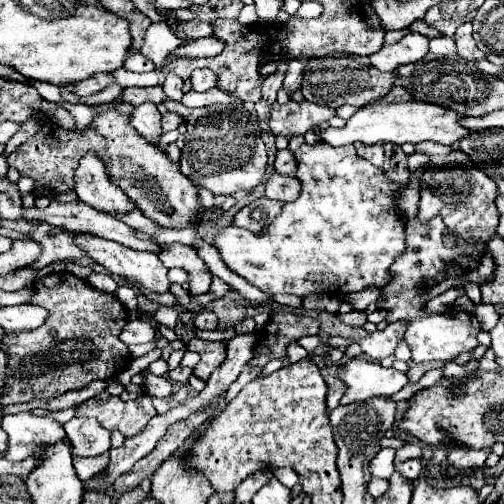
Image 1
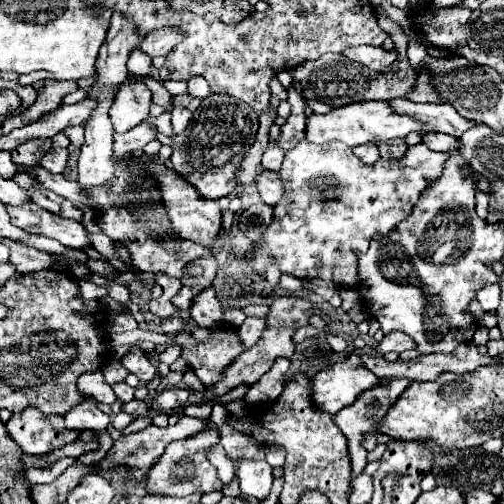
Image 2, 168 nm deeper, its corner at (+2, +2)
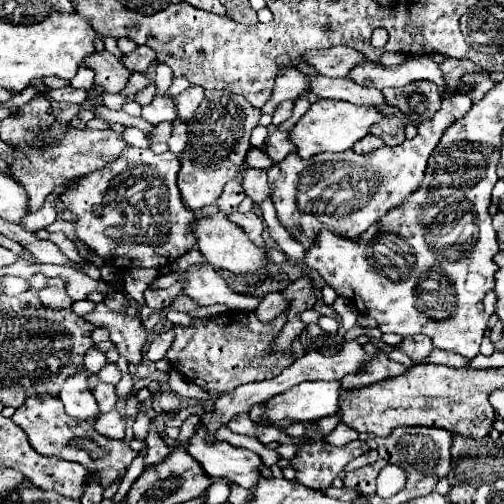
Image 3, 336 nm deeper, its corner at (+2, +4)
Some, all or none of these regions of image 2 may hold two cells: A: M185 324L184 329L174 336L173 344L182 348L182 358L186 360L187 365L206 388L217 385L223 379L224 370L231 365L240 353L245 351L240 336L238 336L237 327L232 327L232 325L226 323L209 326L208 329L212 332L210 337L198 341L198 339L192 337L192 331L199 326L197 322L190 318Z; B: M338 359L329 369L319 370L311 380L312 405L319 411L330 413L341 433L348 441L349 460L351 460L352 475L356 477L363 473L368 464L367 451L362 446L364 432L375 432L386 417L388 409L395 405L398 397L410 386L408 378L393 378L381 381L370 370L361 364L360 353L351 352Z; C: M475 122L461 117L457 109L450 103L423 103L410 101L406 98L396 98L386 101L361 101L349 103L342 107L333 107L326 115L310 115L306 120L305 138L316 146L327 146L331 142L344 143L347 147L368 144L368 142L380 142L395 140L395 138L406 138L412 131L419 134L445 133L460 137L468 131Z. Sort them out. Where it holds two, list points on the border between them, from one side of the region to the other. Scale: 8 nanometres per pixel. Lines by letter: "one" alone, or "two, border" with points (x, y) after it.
A: one
B: two, border (382, 381), (370, 388), (366, 388), (350, 404), (344, 406), (333, 416)
C: two, border (388, 102), (387, 104), (398, 114), (418, 120), (424, 126), (425, 131)

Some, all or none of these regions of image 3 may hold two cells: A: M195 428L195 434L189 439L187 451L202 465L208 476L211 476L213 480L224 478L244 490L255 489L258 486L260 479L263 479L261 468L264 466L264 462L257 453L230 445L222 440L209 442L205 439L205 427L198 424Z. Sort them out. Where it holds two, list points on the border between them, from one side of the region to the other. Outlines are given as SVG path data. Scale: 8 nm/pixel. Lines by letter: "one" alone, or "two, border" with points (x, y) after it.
A: one

